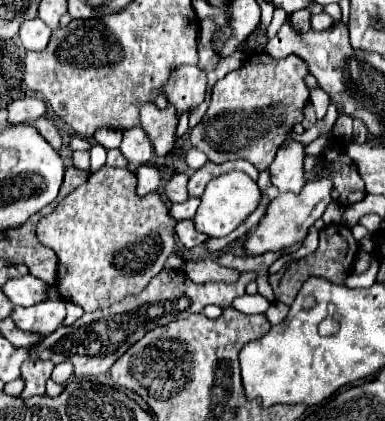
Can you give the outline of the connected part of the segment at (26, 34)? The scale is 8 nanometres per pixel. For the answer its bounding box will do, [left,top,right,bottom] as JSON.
[19,18,53,50]

